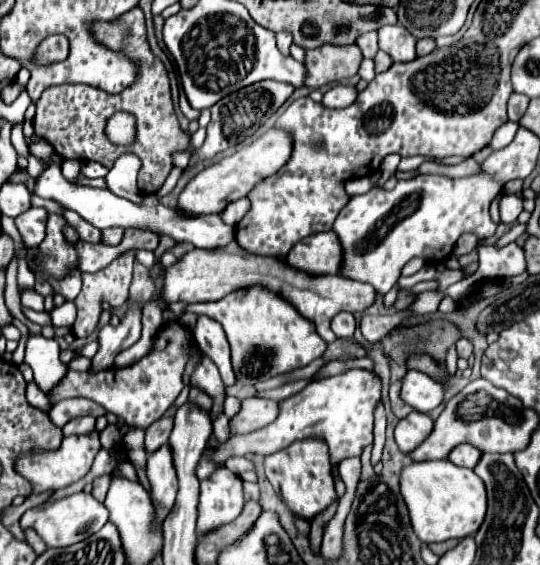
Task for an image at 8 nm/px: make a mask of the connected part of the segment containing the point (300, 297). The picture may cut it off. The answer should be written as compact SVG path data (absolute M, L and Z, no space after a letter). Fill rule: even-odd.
M233 238L231 244L227 244L225 248L215 248L215 250L195 248L189 254L185 254L175 266L165 268L165 296L163 296L163 300L167 300L169 304L179 302L179 300L185 304L213 302L213 300L219 300L235 290L253 288L253 286L267 288L269 292L273 292L273 294L281 296L283 300L287 300L289 304L293 304L301 316L315 322L315 328L325 342L335 340L335 334L329 328L329 322L335 314L363 312L375 302L375 294L377 294L375 288L365 282L349 280L349 278L343 278L337 274L313 278L301 270L293 270L287 262L281 262L279 258L249 254Z

